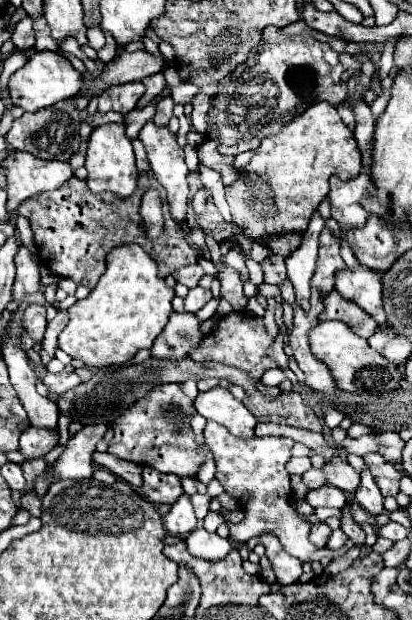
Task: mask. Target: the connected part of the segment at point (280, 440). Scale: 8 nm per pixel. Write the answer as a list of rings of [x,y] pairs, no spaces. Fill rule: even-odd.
[[[214,421],[206,423],[204,441],[214,453],[216,479],[224,485],[228,495],[234,495],[236,499],[240,499],[240,505],[246,513],[242,524],[227,524],[229,536],[246,543],[266,531],[274,533],[284,545],[286,553],[306,563],[318,547],[314,547],[314,543],[310,543],[308,539],[310,523],[306,523],[288,503],[292,497],[292,489],[290,489],[290,477],[284,465],[292,457],[290,449],[294,441],[288,437],[256,437],[256,435],[250,439],[240,439],[230,435],[226,427]]]

